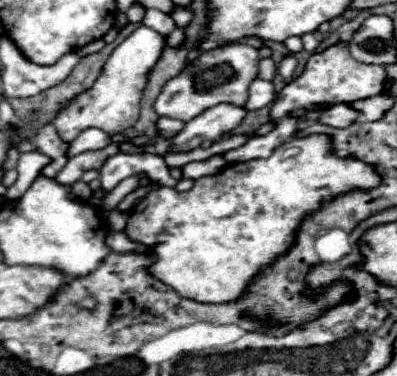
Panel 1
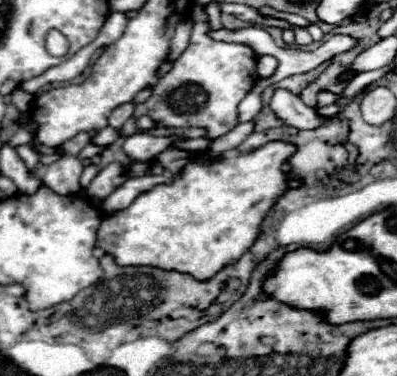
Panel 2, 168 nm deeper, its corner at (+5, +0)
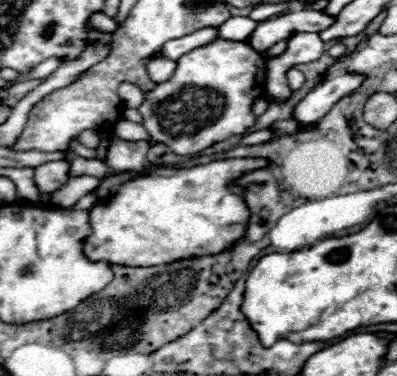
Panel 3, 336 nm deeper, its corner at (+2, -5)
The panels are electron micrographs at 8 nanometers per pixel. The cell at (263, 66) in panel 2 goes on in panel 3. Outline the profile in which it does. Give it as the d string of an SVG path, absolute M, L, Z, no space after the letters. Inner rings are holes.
M290 68L290 70L286 72L286 78L288 78L288 86L290 86L292 90L298 90L298 88L306 82L304 74L302 74L298 68Z

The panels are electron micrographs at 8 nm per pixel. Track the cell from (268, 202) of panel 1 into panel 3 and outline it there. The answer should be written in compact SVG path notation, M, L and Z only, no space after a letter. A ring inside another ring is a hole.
M234 158L234 160L216 160L216 162L208 162L208 164L202 164L202 166L192 166L192 168L180 168L176 174L172 176L148 176L148 174L142 174L134 180L128 180L124 182L120 188L118 188L118 194L114 198L108 200L108 204L100 204L96 208L90 210L90 224L92 224L92 236L86 240L84 244L84 252L90 260L104 260L104 262L110 262L110 264L120 264L120 266L158 266L158 264L170 264L174 260L186 260L186 258L198 258L198 256L214 256L218 252L224 252L226 248L230 248L234 242L238 242L240 238L244 238L246 234L246 228L248 228L248 204L246 200L240 196L240 194L234 194L232 192L232 184L248 174L248 172L254 172L254 170L260 170L260 168L266 168L270 162L266 158Z

